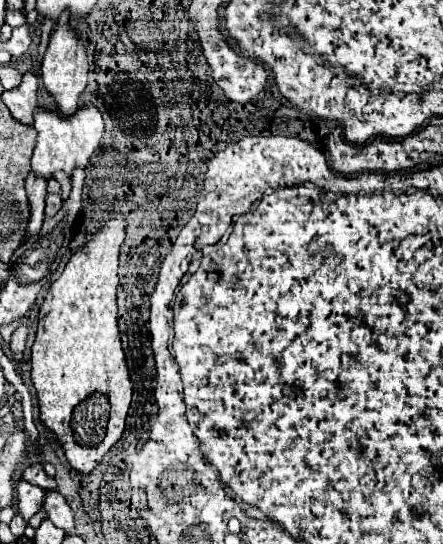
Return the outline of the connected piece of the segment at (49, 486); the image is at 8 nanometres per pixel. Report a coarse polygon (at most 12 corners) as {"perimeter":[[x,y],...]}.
{"perimeter":[[29,464],[23,470],[23,480],[55,490],[55,480],[43,472],[41,464]]}

